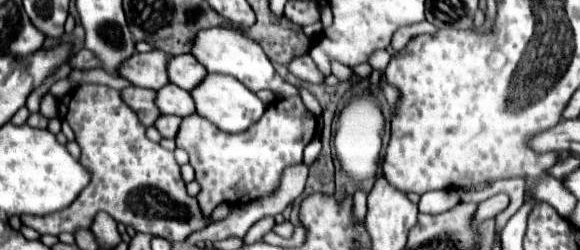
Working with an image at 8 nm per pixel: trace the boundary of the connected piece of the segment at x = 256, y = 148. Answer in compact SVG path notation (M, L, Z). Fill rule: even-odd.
M294 95L270 103L262 119L254 123L252 129L236 135L220 131L200 115L188 115L182 119L176 145L186 149L190 155L190 165L194 167L196 181L202 187L196 199L208 215L220 203L248 203L276 193L284 169L302 161L302 151L312 141L314 129L316 117L304 107L302 99Z

